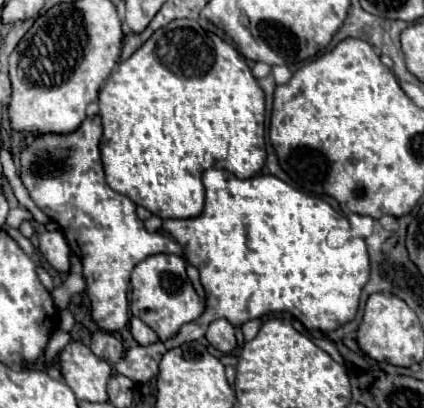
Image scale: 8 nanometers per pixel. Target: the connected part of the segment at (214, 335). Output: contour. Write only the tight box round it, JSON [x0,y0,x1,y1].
[205,319,237,351]

